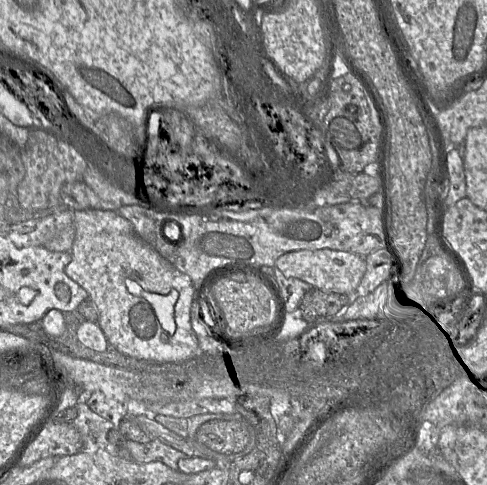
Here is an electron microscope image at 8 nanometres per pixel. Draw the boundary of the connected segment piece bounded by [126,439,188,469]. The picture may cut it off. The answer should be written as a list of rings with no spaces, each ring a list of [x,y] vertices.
[[[151,439],[147,443],[126,440],[126,448],[130,453],[130,459],[135,462],[162,462],[172,469],[177,469],[177,463],[180,459],[188,457],[183,452],[158,439]]]

